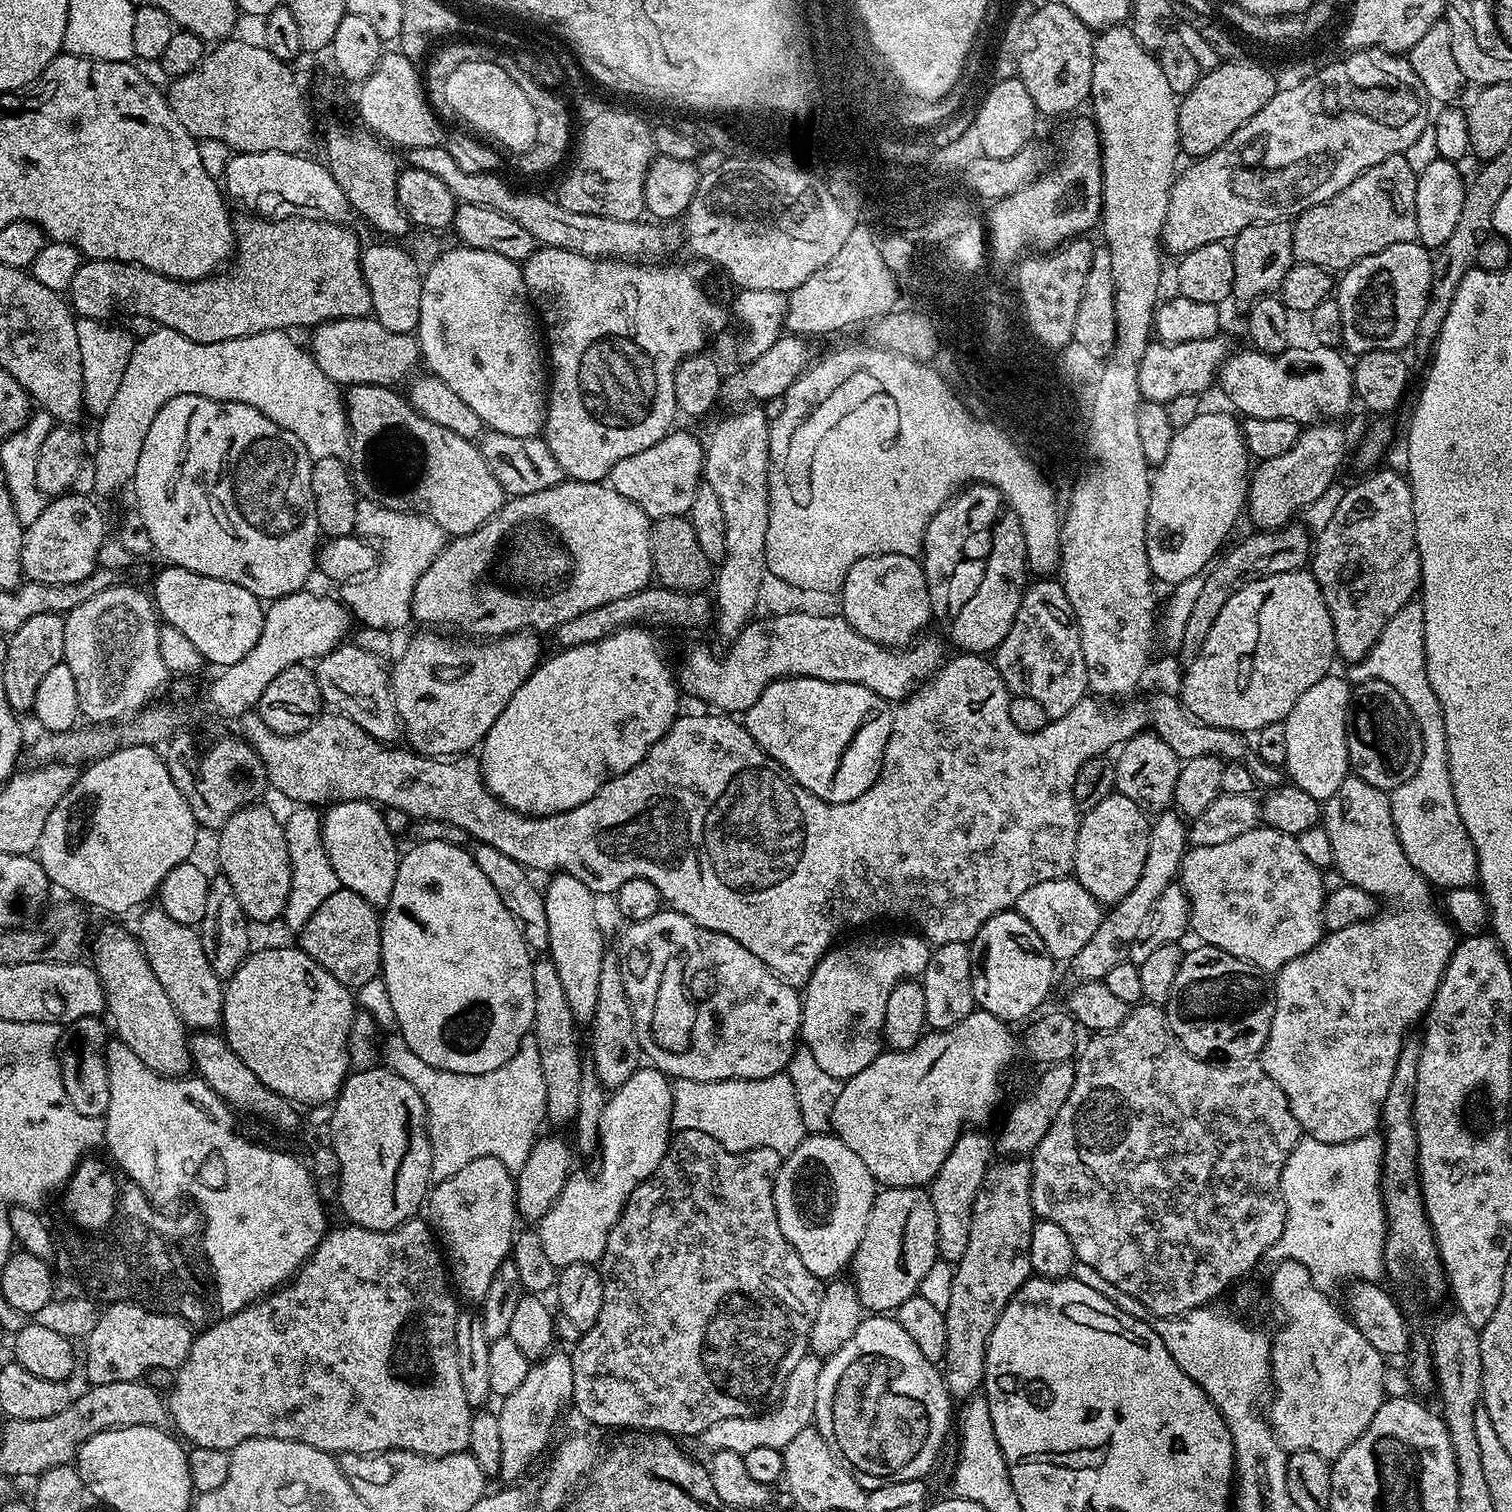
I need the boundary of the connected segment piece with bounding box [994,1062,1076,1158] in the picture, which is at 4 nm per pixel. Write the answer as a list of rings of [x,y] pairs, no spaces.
[[[1075,1063],[1049,1064],[1041,1072],[1044,1073],[1033,1082],[1032,1089],[1009,1110],[1008,1117],[1004,1120],[1004,1132],[995,1133],[994,1148],[1001,1157],[1024,1158],[1035,1153],[1042,1138],[1046,1138],[1046,1130],[1050,1130],[1054,1118],[1058,1118],[1062,1102],[1066,1102],[1066,1098],[1070,1098],[1070,1090],[1074,1090]]]

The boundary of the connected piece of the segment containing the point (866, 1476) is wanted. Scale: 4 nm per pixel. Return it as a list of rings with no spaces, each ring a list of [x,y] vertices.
[[[868,1314],[846,1346],[820,1365],[814,1426],[842,1467],[864,1489],[871,1490],[883,1484],[928,1478],[944,1448],[948,1427],[954,1424],[952,1404],[954,1400],[948,1395],[941,1369],[922,1355],[900,1323],[888,1314]]]

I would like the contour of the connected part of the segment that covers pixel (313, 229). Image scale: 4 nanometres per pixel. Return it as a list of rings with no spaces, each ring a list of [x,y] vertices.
[[[245,217],[234,224],[238,251],[233,268],[205,280],[175,280],[130,262],[85,259],[66,293],[73,313],[86,320],[108,322],[117,308],[132,316],[145,316],[153,325],[174,330],[194,342],[209,344],[372,312],[372,295],[360,265],[362,243],[344,228],[348,226],[323,218]]]

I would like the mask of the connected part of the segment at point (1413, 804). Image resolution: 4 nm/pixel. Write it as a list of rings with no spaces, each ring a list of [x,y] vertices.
[[[1410,602],[1386,622],[1378,642],[1374,642],[1372,649],[1351,665],[1346,672],[1347,679],[1353,685],[1361,684],[1367,680],[1381,680],[1386,686],[1394,686],[1402,702],[1410,710],[1418,730],[1422,734],[1422,762],[1418,762],[1418,770],[1414,770],[1414,778],[1402,782],[1402,786],[1391,789],[1392,817],[1398,838],[1402,842],[1402,850],[1406,850],[1406,858],[1428,883],[1440,890],[1449,888],[1471,888],[1477,883],[1480,871],[1478,858],[1472,845],[1470,834],[1458,814],[1458,802],[1454,802],[1454,790],[1450,786],[1450,770],[1448,769],[1448,751],[1446,750],[1446,722],[1442,718],[1442,706],[1438,702],[1438,694],[1434,694],[1434,686],[1430,686],[1430,678],[1426,674],[1426,650],[1424,649],[1424,615],[1422,606],[1418,602]]]

